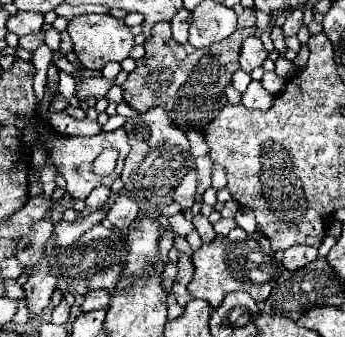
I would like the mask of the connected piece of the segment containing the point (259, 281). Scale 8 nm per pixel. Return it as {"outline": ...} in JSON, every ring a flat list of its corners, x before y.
{"outline":[[242,228,232,230,228,236,216,236,210,244,202,244,200,250,192,254,194,276,188,284,188,292,194,298,204,298,212,308,218,308,226,294,248,292,256,302,264,302,278,276,282,274,282,262,272,252,268,238,260,232,248,234]]}

